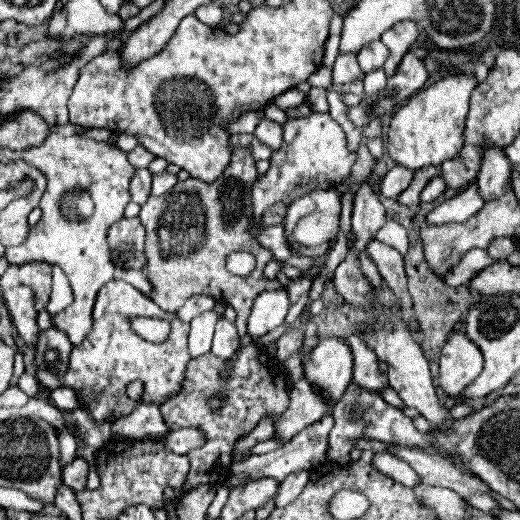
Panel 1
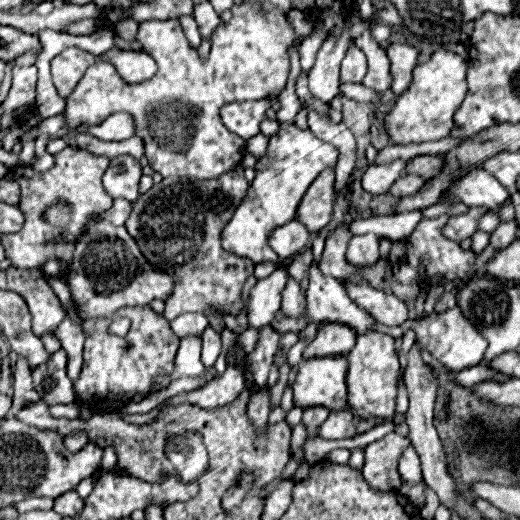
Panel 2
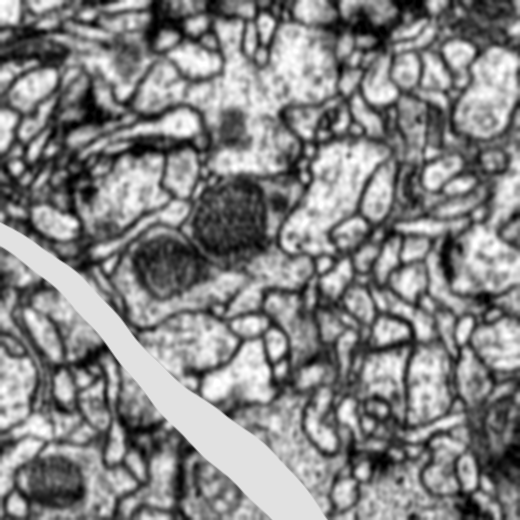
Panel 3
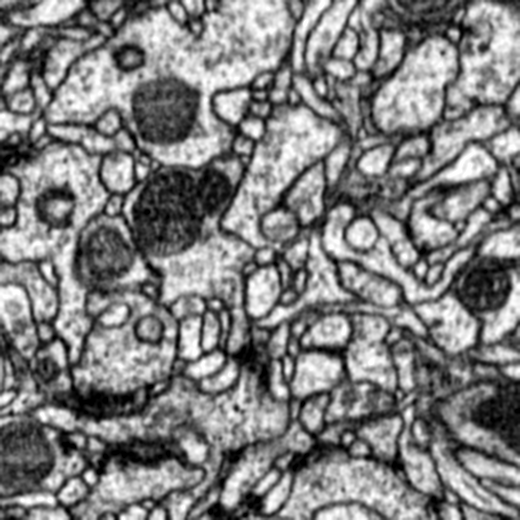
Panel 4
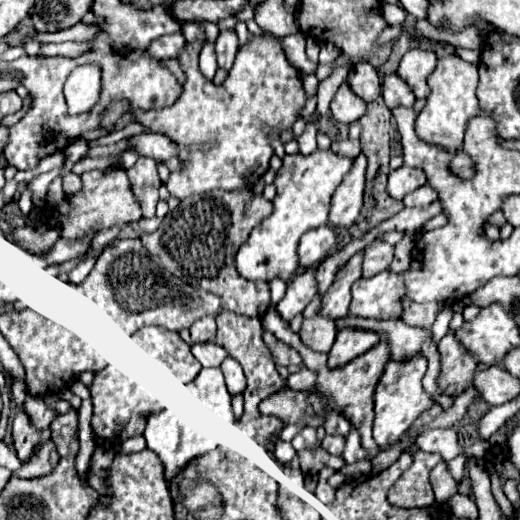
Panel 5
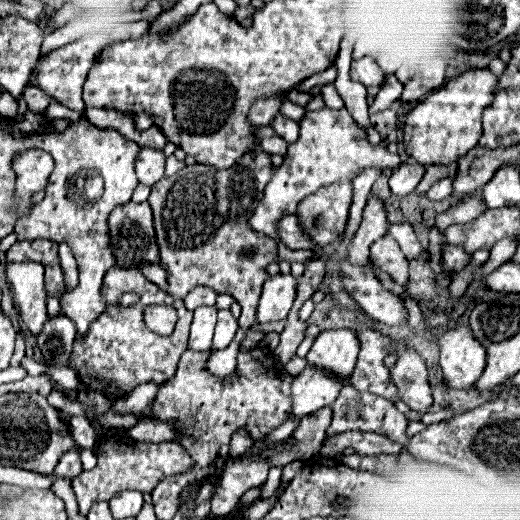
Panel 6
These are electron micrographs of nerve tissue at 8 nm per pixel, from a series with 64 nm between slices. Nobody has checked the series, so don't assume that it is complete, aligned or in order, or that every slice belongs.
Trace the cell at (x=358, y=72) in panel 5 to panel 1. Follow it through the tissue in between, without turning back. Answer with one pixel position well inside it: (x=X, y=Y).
(x=374, y=56)

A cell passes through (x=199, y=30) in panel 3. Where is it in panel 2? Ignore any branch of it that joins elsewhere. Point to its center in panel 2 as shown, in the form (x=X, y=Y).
(x=127, y=29)

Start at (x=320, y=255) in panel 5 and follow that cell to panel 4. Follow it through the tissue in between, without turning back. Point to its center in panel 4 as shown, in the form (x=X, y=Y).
(x=279, y=225)

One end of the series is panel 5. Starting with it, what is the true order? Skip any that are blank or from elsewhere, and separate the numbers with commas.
5, 3, 2, 4, 6, 1

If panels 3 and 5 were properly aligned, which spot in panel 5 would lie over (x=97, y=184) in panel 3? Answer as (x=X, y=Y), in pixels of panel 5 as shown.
(x=63, y=202)

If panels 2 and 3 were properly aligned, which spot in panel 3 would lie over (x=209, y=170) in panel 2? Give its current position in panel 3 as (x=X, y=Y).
(x=265, y=171)

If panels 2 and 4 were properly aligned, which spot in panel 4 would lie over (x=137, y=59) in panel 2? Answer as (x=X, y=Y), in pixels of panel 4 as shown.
(x=128, y=49)

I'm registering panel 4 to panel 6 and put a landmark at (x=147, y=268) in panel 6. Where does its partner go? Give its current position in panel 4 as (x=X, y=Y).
(x=128, y=279)

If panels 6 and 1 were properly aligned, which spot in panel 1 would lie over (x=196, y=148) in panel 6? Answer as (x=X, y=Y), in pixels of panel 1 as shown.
(x=185, y=160)

